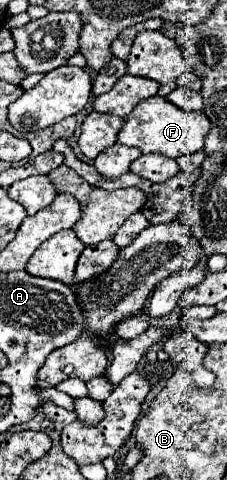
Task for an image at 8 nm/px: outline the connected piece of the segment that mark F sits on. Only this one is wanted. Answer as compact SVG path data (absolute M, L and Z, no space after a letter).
M162 96L148 98L140 102L130 118L124 122L124 128L118 134L118 142L126 146L136 146L144 154L148 152L160 152L168 158L180 158L184 154L192 154L204 148L204 136L210 130L210 120L204 112L192 112L192 110L180 110L178 106L172 106Z

